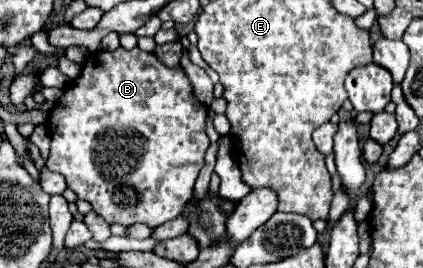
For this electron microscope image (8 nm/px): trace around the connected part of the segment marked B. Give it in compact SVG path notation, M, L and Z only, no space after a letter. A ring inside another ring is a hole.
M118 48L116 52L102 52L94 54L86 60L82 74L66 88L64 96L56 102L54 110L50 112L50 130L52 130L52 144L50 144L50 156L46 160L46 166L52 172L58 172L66 178L66 184L72 192L76 192L78 198L86 200L94 212L98 212L108 224L120 224L124 228L132 226L132 224L146 224L150 228L156 228L168 220L174 220L182 214L182 208L186 206L186 202L192 198L192 190L194 190L194 182L198 178L200 168L204 166L204 154L206 148L210 146L210 140L204 132L204 122L206 122L206 106L194 96L192 92L192 84L186 76L186 72L182 68L166 68L154 54L150 52L142 52L140 48L134 50L124 50Z

